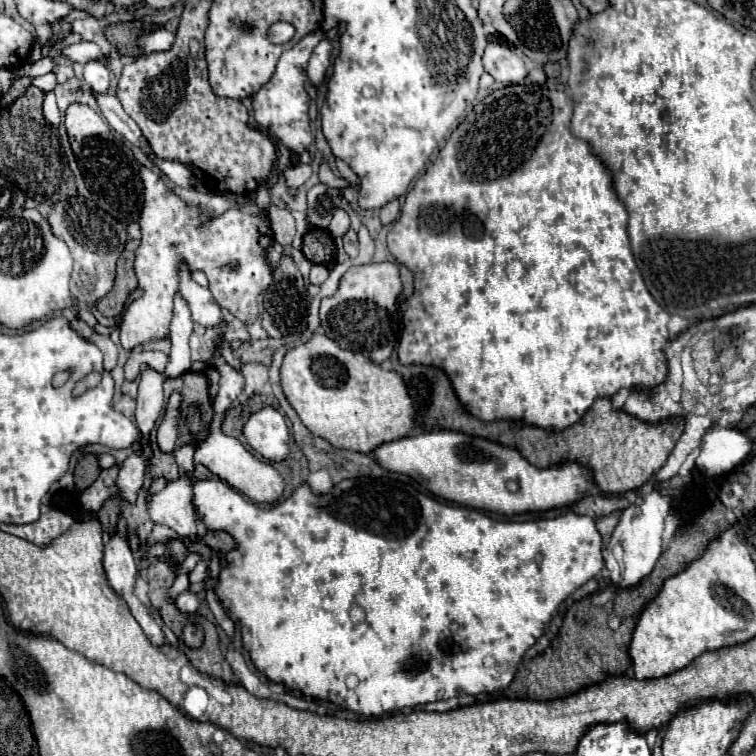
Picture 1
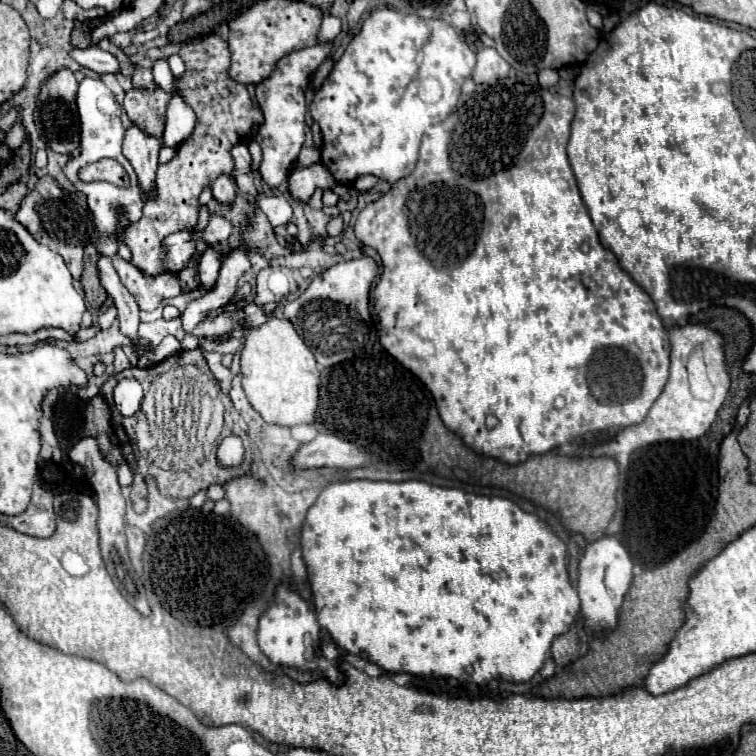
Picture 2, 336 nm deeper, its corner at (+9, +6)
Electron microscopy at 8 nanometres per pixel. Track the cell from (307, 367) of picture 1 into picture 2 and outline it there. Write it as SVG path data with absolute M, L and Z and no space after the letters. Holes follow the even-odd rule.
M270 316L262 326L246 332L246 342L240 352L240 376L248 402L266 422L278 426L314 422L320 386L318 364L288 320Z

